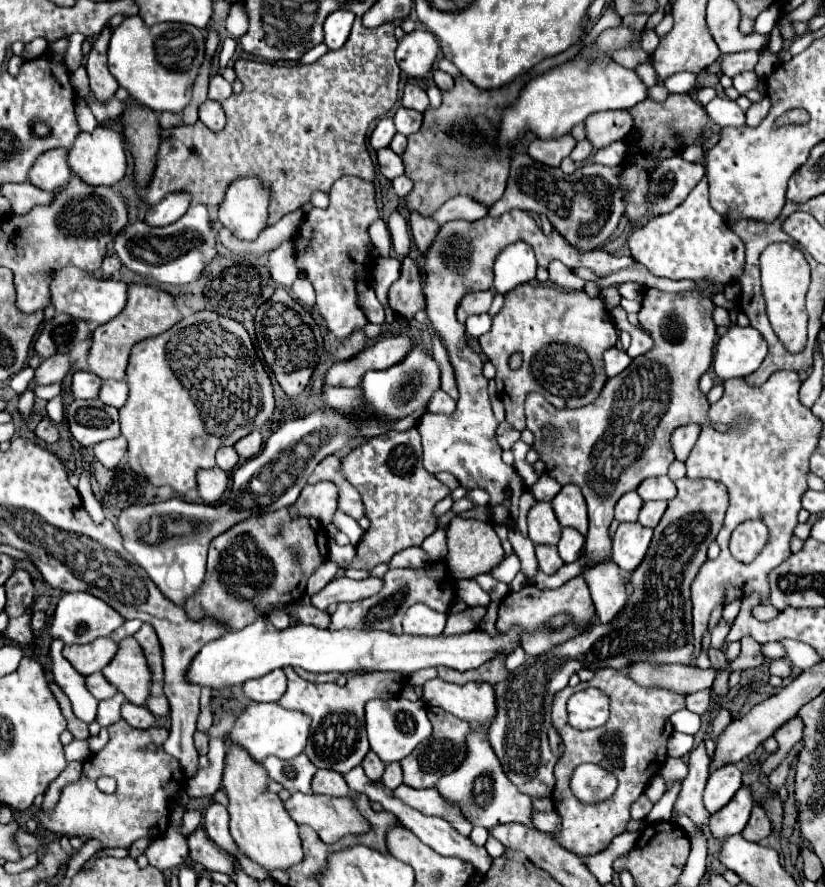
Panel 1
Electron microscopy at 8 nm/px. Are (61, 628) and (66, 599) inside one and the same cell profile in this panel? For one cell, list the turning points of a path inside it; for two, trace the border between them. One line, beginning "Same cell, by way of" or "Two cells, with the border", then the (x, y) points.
Same cell, by way of (64, 614)

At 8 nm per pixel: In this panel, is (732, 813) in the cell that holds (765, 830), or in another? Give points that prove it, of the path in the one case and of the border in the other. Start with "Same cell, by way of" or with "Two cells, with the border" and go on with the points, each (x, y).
Two cells, with the border (741, 835), (741, 832), (745, 829), (745, 826), (749, 821), (754, 802)

